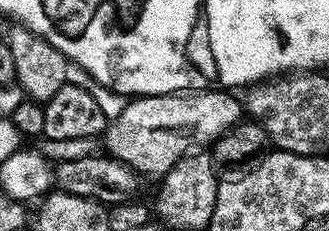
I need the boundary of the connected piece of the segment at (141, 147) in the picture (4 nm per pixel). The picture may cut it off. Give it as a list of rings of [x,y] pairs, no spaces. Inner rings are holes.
[[[188,90],[132,99],[124,107],[121,115],[114,117],[108,123],[105,133],[106,151],[116,160],[125,162],[133,170],[137,170],[144,178],[150,178],[150,176],[161,178],[169,170],[173,170],[173,166],[182,156],[214,144],[219,136],[224,136],[231,131],[233,125],[244,119],[244,101],[240,97],[238,100],[235,96],[238,95],[227,90]]]

